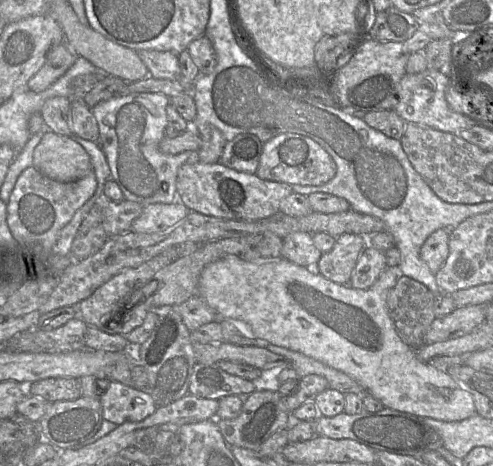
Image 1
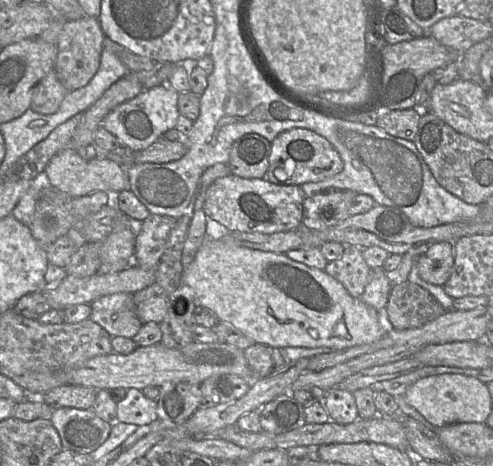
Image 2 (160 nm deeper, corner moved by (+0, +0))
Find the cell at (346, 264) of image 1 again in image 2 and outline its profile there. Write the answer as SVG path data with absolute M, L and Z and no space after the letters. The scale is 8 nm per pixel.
M344 245L343 255L327 263L325 272L338 280L354 298L361 298L371 278L371 268L356 245Z

